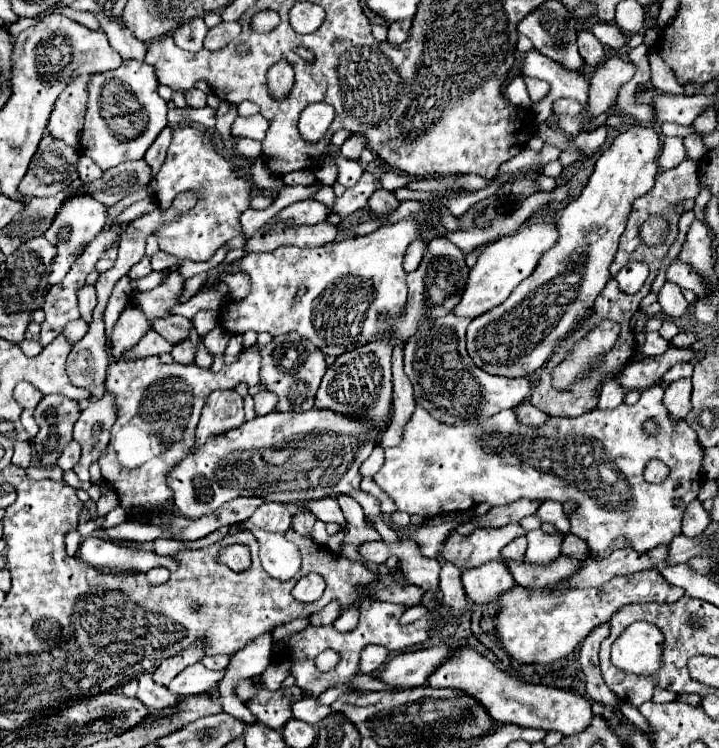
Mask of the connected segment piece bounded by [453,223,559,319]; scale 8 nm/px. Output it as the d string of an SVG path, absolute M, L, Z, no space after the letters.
M525 223L515 235L507 235L489 243L481 251L475 267L471 269L461 303L453 309L453 313L473 319L503 303L509 297L509 293L535 271L543 253L549 251L557 243L557 239L559 231L555 223Z

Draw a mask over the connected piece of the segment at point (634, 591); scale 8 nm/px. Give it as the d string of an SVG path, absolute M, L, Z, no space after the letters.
M639 571L633 575L621 575L603 583L595 589L563 591L563 593L543 593L539 589L527 591L515 587L503 593L499 599L499 613L493 617L495 637L505 649L505 653L525 665L551 665L565 659L573 649L589 635L593 627L611 619L611 615L627 603L673 603L683 597L681 587L671 585L659 571Z

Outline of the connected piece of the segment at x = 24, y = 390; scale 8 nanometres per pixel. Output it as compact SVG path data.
M22 381L15 387L13 397L15 397L15 401L17 401L23 409L27 409L27 407L35 407L35 405L41 401L43 395L41 395L41 391L37 391L33 385L29 385L29 382Z

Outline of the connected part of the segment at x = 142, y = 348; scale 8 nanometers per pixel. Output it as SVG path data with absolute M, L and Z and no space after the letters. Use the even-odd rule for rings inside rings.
M149 325L149 331L141 337L141 341L133 345L131 349L127 349L121 357L123 359L145 359L145 357L163 355L163 353L171 353L171 345L163 343L163 337L153 329L153 325Z

